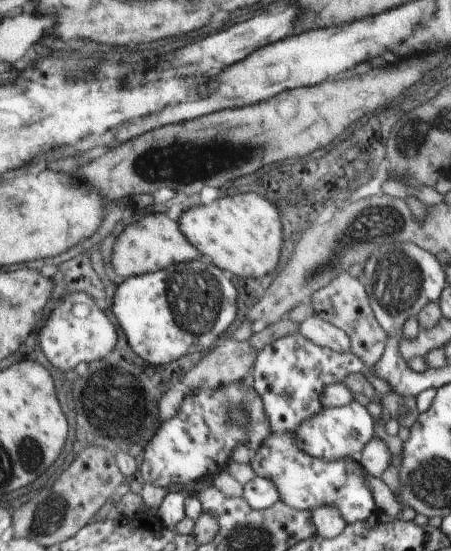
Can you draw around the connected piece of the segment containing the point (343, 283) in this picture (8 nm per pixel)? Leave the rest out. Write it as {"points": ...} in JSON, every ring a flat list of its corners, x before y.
{"points":[[348,272,338,273,328,285,314,291,313,295,309,297,308,303,312,307,313,313,320,319,345,331,350,337,350,351,356,357,361,358,362,365,372,370,373,365,380,360,381,353,385,351,389,335,382,329,377,318,372,315,372,309,362,284]]}

